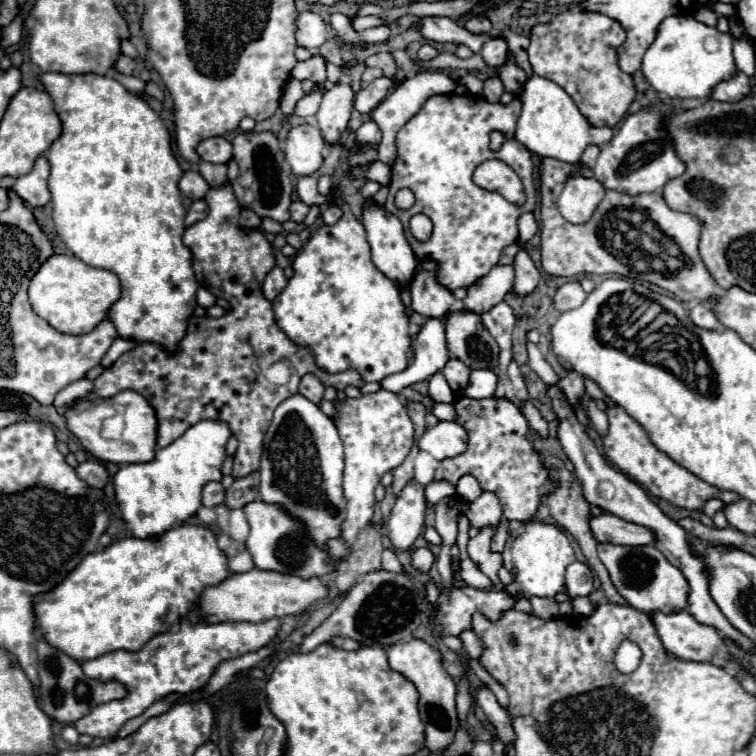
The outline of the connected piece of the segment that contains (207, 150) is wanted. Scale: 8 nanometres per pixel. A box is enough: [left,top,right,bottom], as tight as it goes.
[196,138,232,164]

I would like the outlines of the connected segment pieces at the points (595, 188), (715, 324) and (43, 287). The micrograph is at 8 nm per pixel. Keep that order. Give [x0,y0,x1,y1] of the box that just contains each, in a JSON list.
[[558,178,606,224],[690,304,722,330],[28,254,120,334]]

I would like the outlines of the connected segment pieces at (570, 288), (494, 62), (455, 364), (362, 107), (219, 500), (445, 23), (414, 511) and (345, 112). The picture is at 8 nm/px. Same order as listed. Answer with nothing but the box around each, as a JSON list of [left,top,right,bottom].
[[554,280,588,312],[482,36,508,66],[442,358,470,392],[354,78,394,114],[202,482,224,508],[414,16,490,52],[386,480,426,550],[316,82,354,144]]

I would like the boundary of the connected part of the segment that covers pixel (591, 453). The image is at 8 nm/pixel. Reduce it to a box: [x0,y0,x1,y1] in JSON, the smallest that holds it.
[548,384,754,650]

